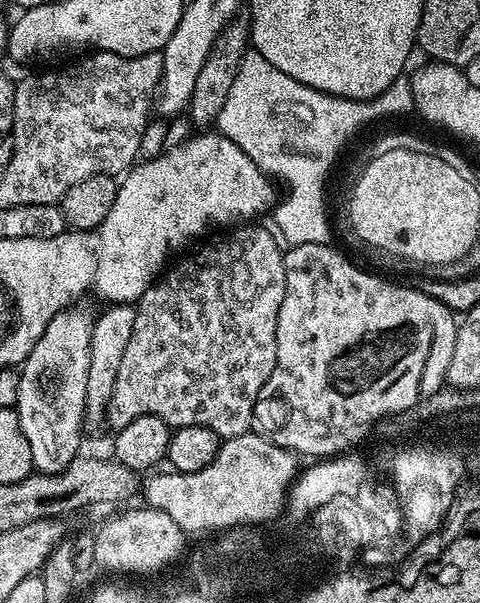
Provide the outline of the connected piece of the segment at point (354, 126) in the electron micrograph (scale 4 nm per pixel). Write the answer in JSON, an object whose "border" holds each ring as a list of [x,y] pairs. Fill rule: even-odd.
{"border":[[[249,49],[239,65],[239,73],[235,73],[231,93],[227,93],[223,109],[219,109],[215,127],[220,134],[235,141],[266,176],[285,186],[285,196],[282,199],[280,196],[271,214],[277,222],[280,238],[298,247],[330,242],[329,219],[325,216],[325,178],[345,142],[360,127],[384,115],[405,115],[413,110],[408,78],[396,79],[374,99],[348,99],[311,89],[295,81],[295,77],[287,77],[287,73],[275,69],[267,57]]]}

